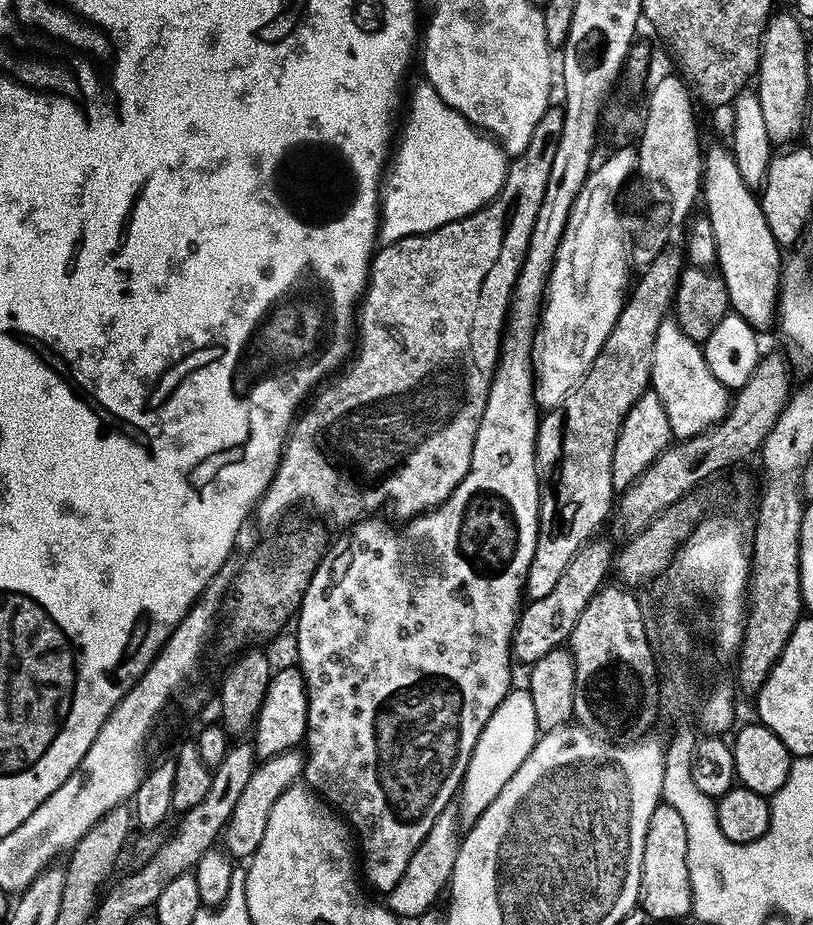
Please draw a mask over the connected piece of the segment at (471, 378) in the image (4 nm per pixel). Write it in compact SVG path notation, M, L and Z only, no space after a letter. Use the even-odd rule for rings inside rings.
M563 107L549 108L542 122L538 122L534 138L530 138L530 146L526 146L524 153L511 161L503 190L481 212L475 212L465 220L442 226L428 236L411 236L397 244L381 247L375 253L368 278L368 290L364 293L358 309L358 347L355 349L354 359L347 365L348 373L346 368L343 375L333 379L323 389L325 392L317 400L315 397L292 425L292 431L288 433L288 445L284 447L284 457L280 459L274 482L268 488L268 493L260 499L258 520L260 516L262 523L276 524L283 518L284 512L292 512L306 504L325 516L322 518L329 525L332 523L336 528L344 528L340 530L348 530L367 521L376 514L377 506L389 508L400 522L407 522L441 508L450 498L450 494L458 490L458 486L472 469L474 442L478 436L478 426L482 424L482 414L486 414L486 402L492 380L496 376L496 367L500 365L500 349L504 347L508 313L512 311L512 296L516 293L516 283L522 274L526 254L530 250L530 238L534 238L534 222L538 222L542 201L546 199L546 190L550 187L550 173L554 171L554 157L558 155L558 146L562 143L562 130L565 127Z

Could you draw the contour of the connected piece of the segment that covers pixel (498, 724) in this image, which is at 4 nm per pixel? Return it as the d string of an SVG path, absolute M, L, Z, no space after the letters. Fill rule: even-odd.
M513 690L502 702L500 709L490 718L482 738L472 755L472 761L462 781L462 791L458 796L458 811L463 823L468 826L475 825L486 810L506 790L506 782L522 770L526 758L536 748L536 742L542 733L538 726L538 718L534 714L534 702L531 696L523 691Z

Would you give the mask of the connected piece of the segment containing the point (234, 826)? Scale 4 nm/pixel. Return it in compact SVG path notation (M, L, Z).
M299 751L286 752L276 758L263 761L256 769L241 801L235 807L231 821L225 829L222 837L228 856L238 862L249 861L259 850L266 828L268 828L270 812L278 798L292 787L302 777L304 772L305 759Z

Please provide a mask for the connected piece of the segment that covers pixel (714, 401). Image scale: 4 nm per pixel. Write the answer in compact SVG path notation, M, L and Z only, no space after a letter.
M672 318L664 321L656 335L651 391L662 398L662 406L666 406L666 418L670 418L672 435L677 441L693 440L717 424L723 424L730 407L729 389L724 388L718 378L714 378L704 357L703 347L686 338Z

